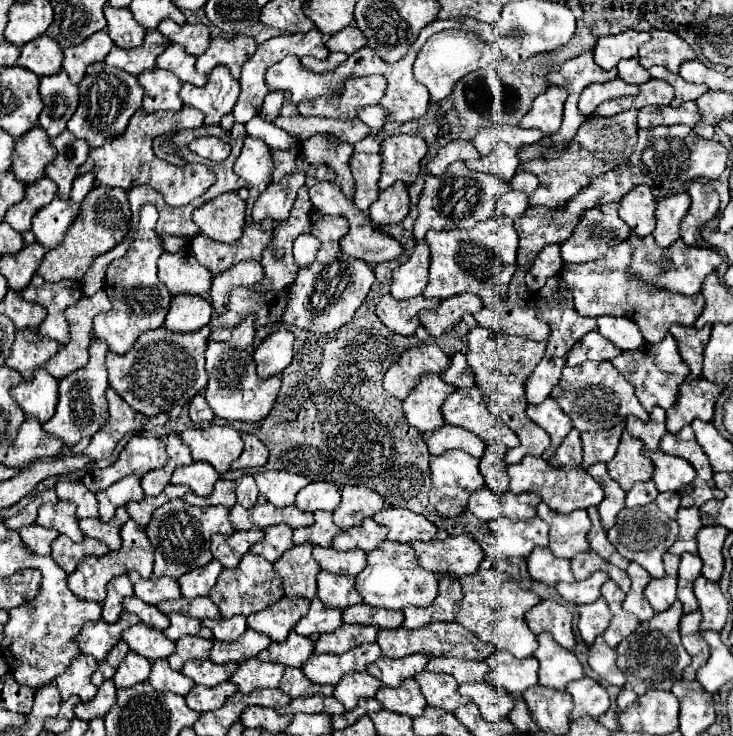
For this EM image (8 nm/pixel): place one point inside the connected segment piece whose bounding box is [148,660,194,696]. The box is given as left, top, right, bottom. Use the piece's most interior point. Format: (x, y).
(163, 678)

